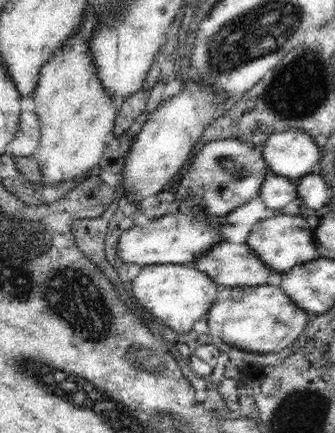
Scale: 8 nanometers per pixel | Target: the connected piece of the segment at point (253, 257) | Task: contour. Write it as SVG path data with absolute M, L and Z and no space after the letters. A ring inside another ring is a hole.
M246 242L215 244L191 265L207 274L219 288L258 286L267 283L272 273Z

